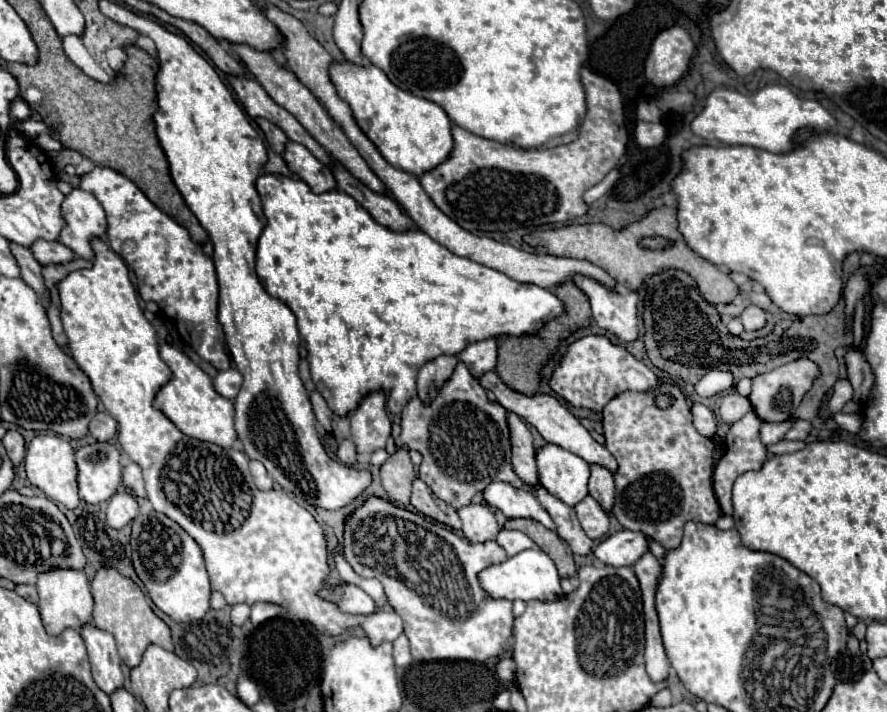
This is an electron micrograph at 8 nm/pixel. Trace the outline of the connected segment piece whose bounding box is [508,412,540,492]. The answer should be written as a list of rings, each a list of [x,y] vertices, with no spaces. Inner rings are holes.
[[[508,414],[510,424],[510,436],[512,436],[512,466],[520,480],[528,486],[530,492],[540,484],[538,482],[538,470],[536,470],[536,450],[532,446],[532,434],[526,428],[526,424],[516,416]]]

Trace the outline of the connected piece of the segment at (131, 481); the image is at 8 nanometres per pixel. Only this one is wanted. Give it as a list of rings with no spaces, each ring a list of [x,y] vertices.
[[[130,462],[130,464],[124,466],[122,482],[124,482],[124,486],[126,486],[136,498],[146,498],[146,492],[144,492],[144,480],[142,480],[142,470],[140,470],[138,464]]]

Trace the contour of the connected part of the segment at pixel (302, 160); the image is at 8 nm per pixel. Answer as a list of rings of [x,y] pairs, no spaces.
[[[288,140],[286,150],[284,150],[284,160],[288,164],[288,168],[300,176],[300,180],[304,180],[316,194],[328,192],[336,188],[336,180],[332,176],[332,170],[318,162],[310,150],[306,150],[302,144]]]

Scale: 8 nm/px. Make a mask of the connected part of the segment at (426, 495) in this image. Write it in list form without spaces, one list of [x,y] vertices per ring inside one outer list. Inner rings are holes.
[[[416,478],[414,480],[414,486],[412,486],[412,500],[410,504],[424,516],[436,520],[436,522],[442,522],[446,524],[448,528],[454,528],[454,530],[460,530],[462,528],[462,522],[458,518],[458,512],[448,506],[446,502],[442,502],[440,498],[436,498],[432,494],[432,490],[420,480]]]

